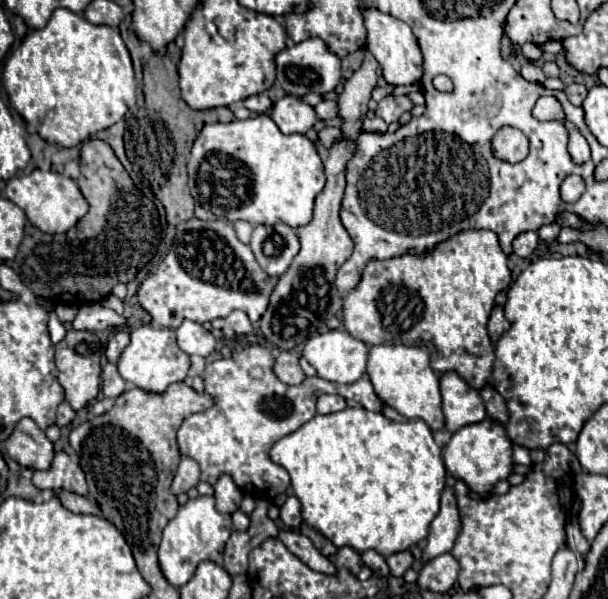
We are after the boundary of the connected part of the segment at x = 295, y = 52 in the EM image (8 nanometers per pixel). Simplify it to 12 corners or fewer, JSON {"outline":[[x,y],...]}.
{"outline":[[320,38],[276,54],[276,80],[292,96],[326,94],[340,58]]}

